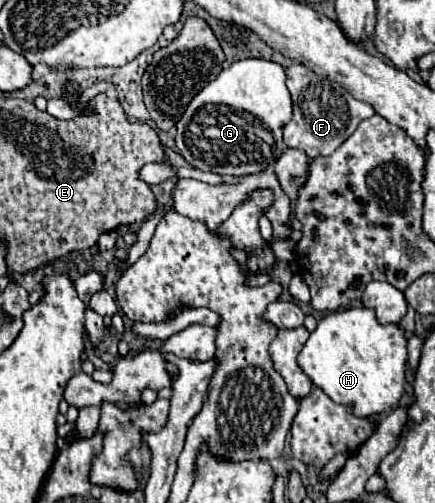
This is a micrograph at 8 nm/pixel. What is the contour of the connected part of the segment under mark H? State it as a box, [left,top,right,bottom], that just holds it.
[298,308,406,416]

